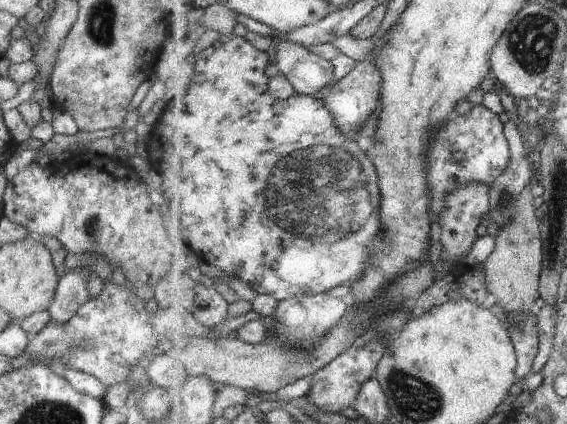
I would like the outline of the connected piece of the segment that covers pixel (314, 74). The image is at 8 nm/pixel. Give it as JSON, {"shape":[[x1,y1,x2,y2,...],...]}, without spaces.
{"shape":[[276,39,276,63,289,78,297,94,307,96,337,81,334,65,304,45,291,40]]}

